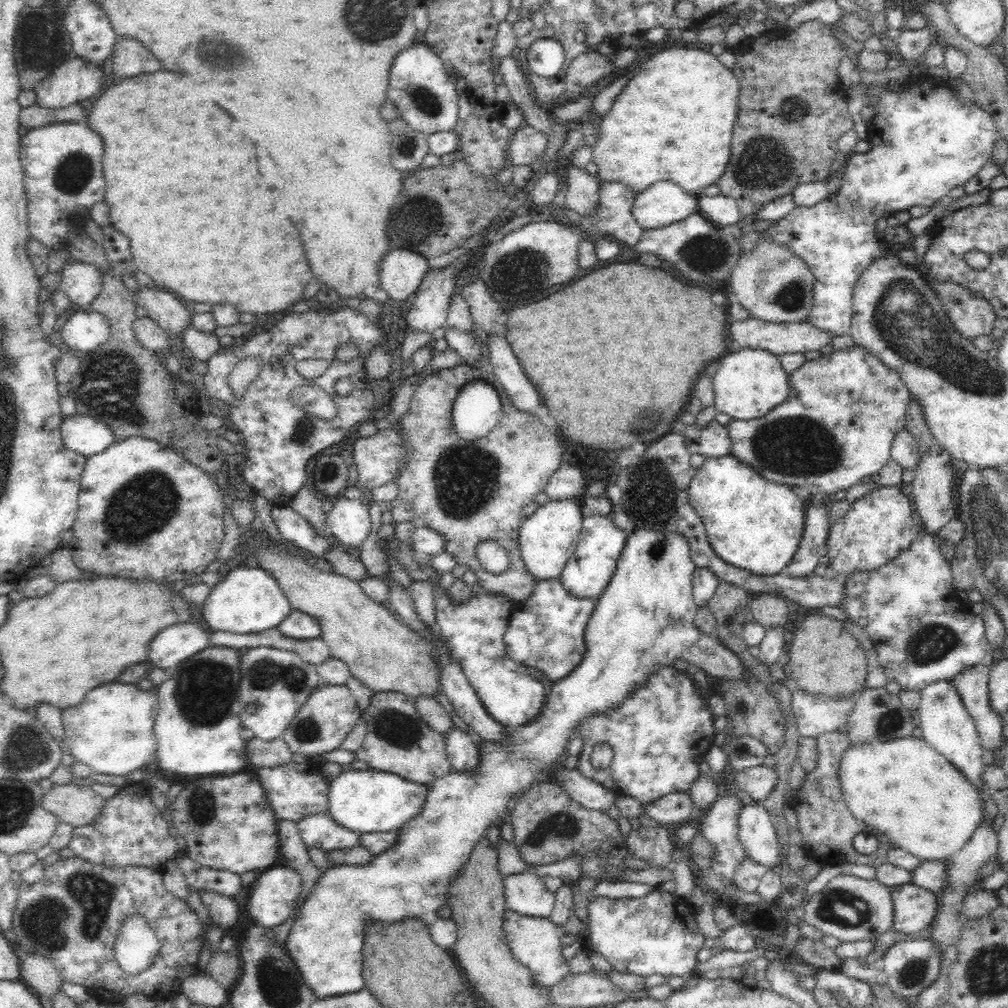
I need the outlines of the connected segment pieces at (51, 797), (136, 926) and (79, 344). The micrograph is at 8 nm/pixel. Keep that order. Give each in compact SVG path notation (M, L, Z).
M73 783L53 785L42 800L44 810L73 827L90 824L104 804L105 800L90 787Z
M137 911L126 914L120 923L114 956L124 972L137 975L155 961L161 942L152 925Z
M94 308L70 314L61 331L63 343L74 353L96 350L109 334L108 319Z

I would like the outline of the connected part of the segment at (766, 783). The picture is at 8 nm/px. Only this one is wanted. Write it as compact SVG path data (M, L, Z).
M764 765L737 770L734 787L746 792L754 801L762 802L773 790L777 777L774 769Z

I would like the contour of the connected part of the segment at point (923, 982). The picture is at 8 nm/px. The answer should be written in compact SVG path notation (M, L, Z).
M912 938L911 940L897 940L888 950L884 950L881 957L882 969L886 975L886 986L894 997L916 998L924 988L928 988L940 970L940 951L934 947L932 939Z

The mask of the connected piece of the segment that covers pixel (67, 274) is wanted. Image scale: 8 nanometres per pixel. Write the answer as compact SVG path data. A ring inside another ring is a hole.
M74 260L63 268L58 289L66 293L70 304L81 308L94 306L102 282L100 271L94 265Z

